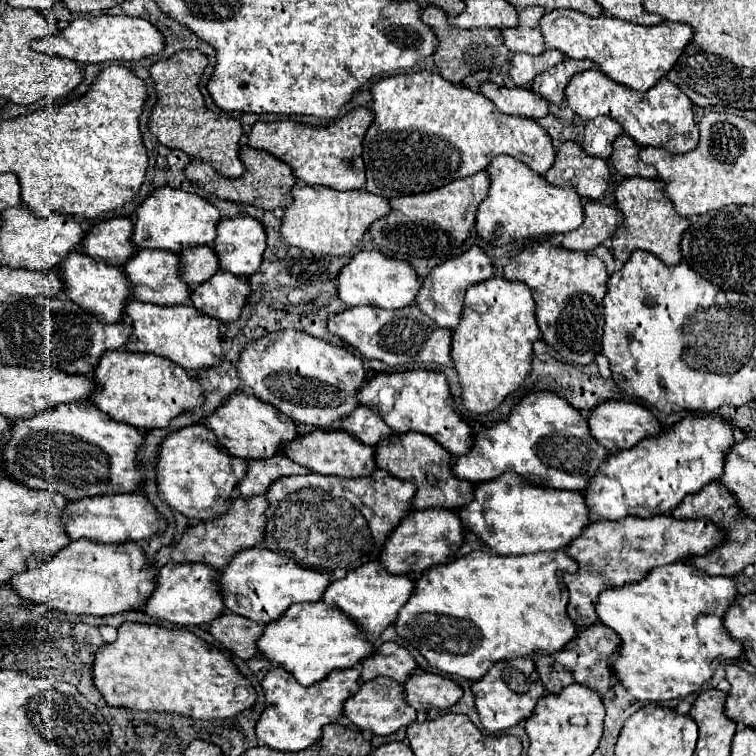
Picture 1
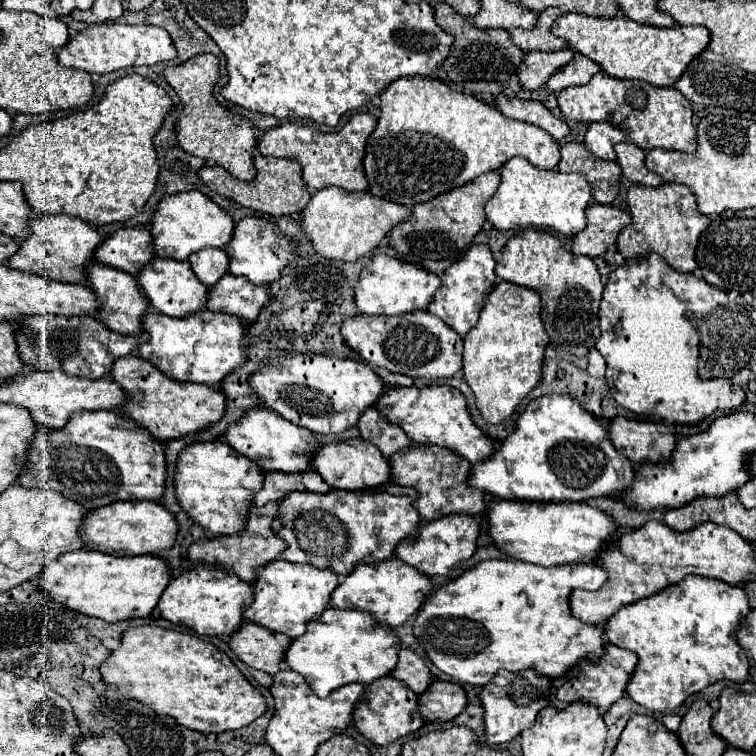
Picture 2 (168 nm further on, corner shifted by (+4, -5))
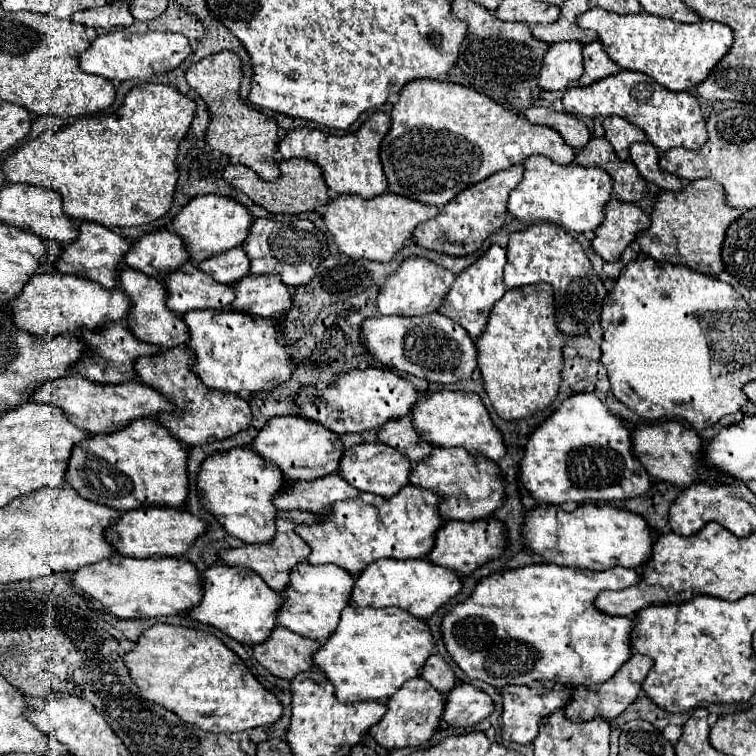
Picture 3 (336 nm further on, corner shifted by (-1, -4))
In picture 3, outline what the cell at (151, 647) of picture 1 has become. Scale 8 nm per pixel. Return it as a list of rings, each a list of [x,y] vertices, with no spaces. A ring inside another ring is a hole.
[[[155,624],[139,636],[135,648],[125,654],[123,662],[145,700],[175,712],[185,722],[207,732],[231,734],[267,726],[283,712],[281,702],[265,690],[243,660],[211,632]]]

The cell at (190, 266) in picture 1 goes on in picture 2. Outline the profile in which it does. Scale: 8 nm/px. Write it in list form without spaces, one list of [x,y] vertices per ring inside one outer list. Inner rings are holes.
[[[202,249],[194,255],[190,255],[190,265],[192,271],[196,273],[196,277],[212,287],[212,283],[218,283],[220,277],[224,277],[228,273],[228,255],[224,253],[224,249]]]

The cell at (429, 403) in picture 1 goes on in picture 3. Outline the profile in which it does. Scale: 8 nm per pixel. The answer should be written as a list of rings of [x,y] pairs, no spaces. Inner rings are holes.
[[[437,390],[421,396],[421,402],[413,406],[413,428],[417,434],[431,446],[463,446],[471,454],[481,454],[493,462],[499,462],[505,456],[505,444],[501,432],[493,426],[487,408],[475,392],[459,390]]]

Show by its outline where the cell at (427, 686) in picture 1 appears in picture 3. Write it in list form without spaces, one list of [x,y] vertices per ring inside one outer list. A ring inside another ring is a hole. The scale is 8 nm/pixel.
[[[457,684],[445,696],[445,710],[441,722],[453,728],[475,726],[493,712],[493,700],[479,688]]]

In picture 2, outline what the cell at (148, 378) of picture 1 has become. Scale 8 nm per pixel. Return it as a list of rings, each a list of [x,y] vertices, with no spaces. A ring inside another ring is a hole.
[[[130,353],[116,359],[112,367],[112,379],[118,381],[124,391],[128,391],[128,403],[124,403],[120,413],[146,427],[158,441],[172,441],[202,431],[218,423],[226,413],[226,395],[220,389],[188,381],[176,381],[164,375],[156,365],[142,359],[140,355]]]

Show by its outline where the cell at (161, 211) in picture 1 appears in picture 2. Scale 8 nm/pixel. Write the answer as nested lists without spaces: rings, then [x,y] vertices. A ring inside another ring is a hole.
[[[188,191],[188,193],[164,197],[152,221],[154,249],[158,257],[168,257],[176,261],[186,261],[192,253],[204,247],[222,249],[232,239],[232,231],[234,231],[232,217],[200,191]]]

